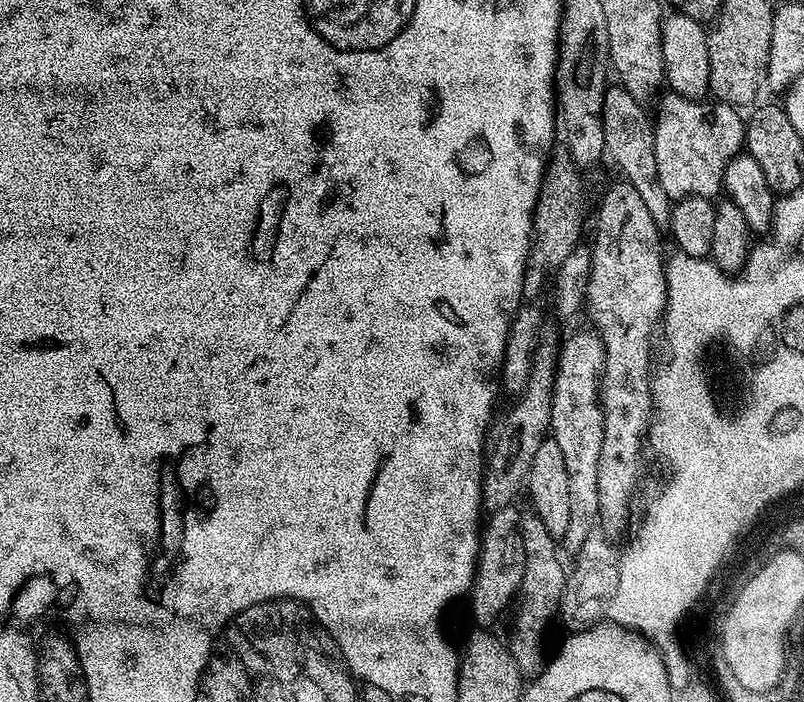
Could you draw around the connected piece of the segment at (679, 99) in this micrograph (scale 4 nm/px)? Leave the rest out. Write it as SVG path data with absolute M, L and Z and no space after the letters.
M669 91L668 96L664 96L660 100L660 105L654 111L654 127L656 133L654 134L654 158L658 162L658 182L662 182L662 190L666 190L666 194L673 202L683 200L685 196L702 196L705 198L716 198L721 195L724 186L724 171L726 166L730 163L733 156L741 155L742 149L746 144L746 120L740 112L731 104L713 103L713 108L710 105L704 104L708 102L701 102L700 100L688 100L684 96L679 96L677 92Z

